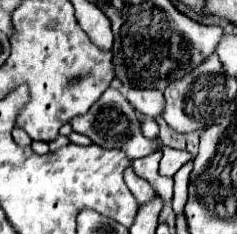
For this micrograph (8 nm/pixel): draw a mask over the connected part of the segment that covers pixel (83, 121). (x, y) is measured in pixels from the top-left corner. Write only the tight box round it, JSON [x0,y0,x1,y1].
[69,87,155,161]

